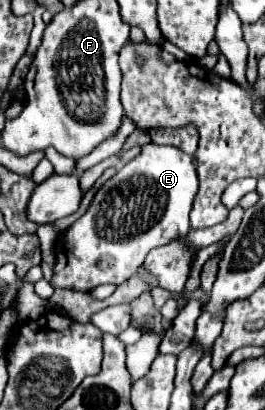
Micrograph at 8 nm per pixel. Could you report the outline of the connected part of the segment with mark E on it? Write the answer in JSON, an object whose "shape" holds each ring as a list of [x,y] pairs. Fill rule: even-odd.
{"shape":[[[141,145],[141,153],[95,191],[87,213],[61,235],[57,251],[65,263],[57,261],[53,267],[51,285],[85,293],[103,283],[121,285],[137,273],[151,249],[189,233],[189,211],[197,189],[199,179],[191,155],[173,145]]]}

